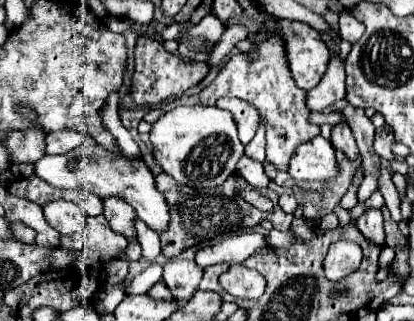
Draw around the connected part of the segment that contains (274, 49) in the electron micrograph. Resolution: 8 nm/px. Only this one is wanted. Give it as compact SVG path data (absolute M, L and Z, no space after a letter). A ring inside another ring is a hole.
M270 35L264 43L258 47L258 59L248 61L242 53L234 53L220 69L216 79L198 95L192 97L180 97L170 101L172 107L176 105L216 105L220 97L238 97L242 101L248 101L254 105L266 123L266 161L272 163L278 171L288 169L288 159L292 157L294 149L300 143L306 143L308 139L316 137L320 129L312 123L308 123L308 107L306 107L306 91L298 89L286 61L284 43L278 35Z

